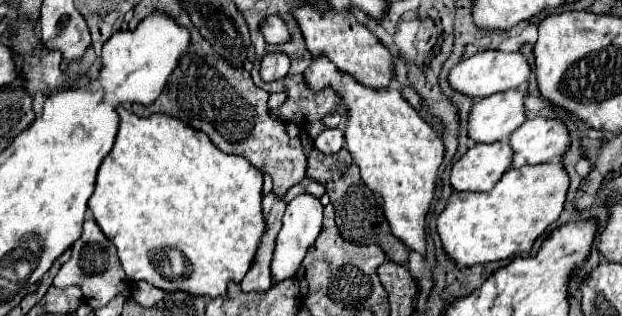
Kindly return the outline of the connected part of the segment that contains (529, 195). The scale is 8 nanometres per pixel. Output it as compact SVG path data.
M562 163L508 169L492 191L456 191L438 217L438 233L446 253L462 267L530 253L534 241L560 217L570 177Z

